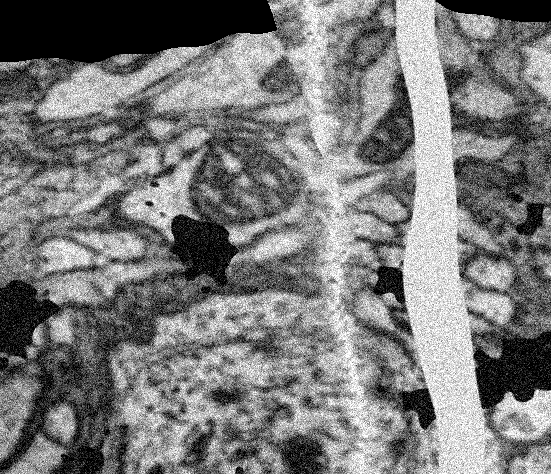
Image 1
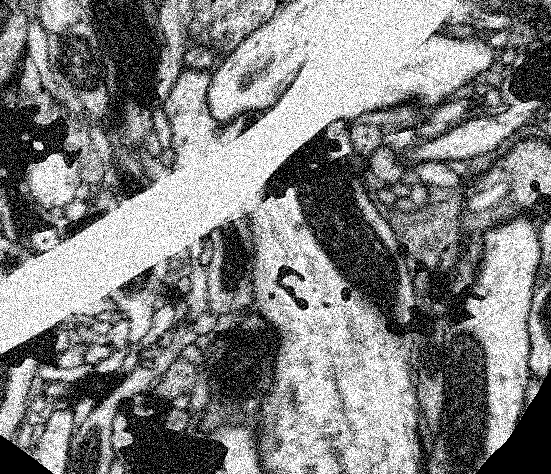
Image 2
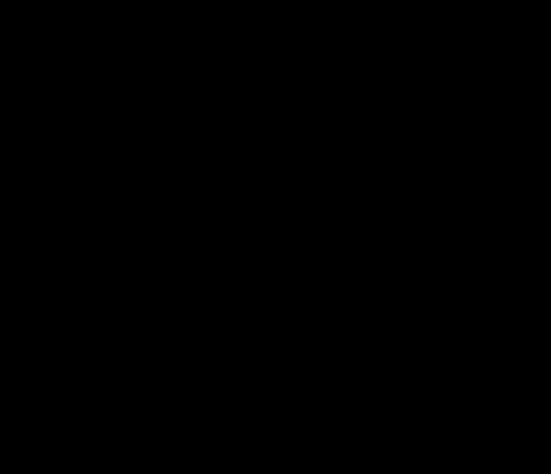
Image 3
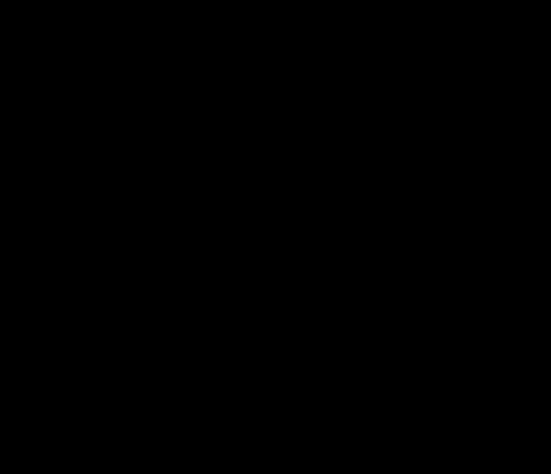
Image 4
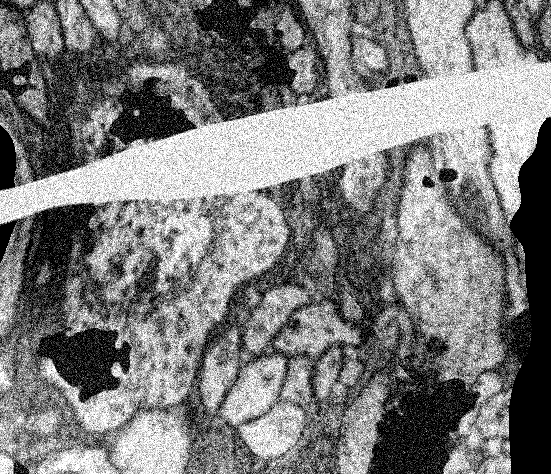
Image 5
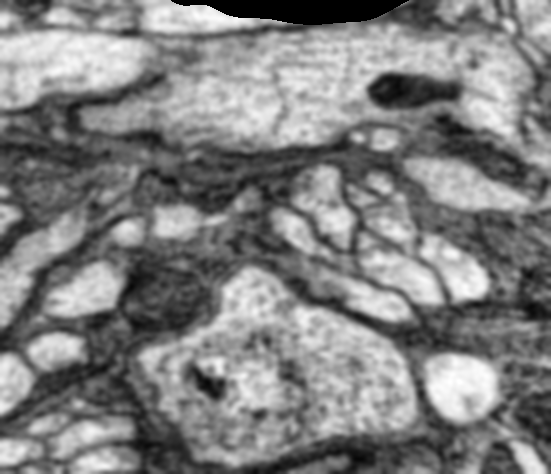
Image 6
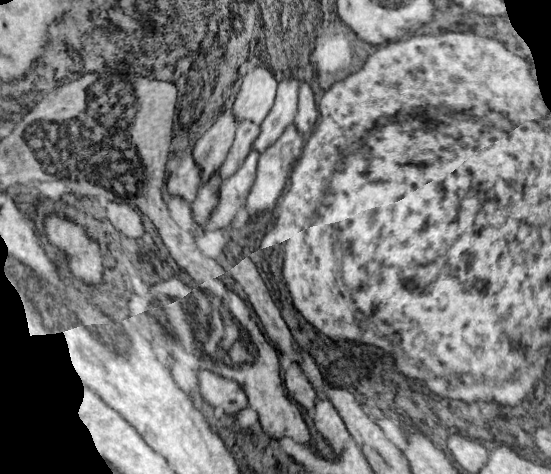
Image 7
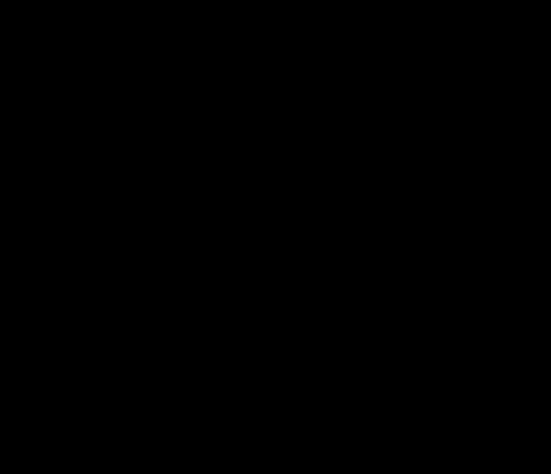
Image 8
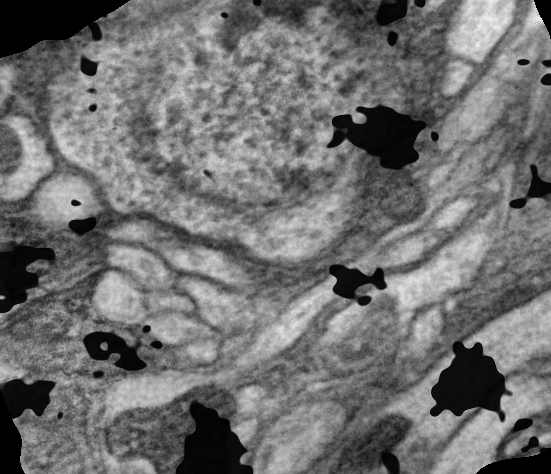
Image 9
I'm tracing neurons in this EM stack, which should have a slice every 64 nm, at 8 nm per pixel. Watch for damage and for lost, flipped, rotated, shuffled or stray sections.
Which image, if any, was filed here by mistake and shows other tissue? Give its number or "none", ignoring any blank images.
2

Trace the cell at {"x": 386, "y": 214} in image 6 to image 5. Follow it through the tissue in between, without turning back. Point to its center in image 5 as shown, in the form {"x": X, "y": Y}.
{"x": 297, "y": 384}

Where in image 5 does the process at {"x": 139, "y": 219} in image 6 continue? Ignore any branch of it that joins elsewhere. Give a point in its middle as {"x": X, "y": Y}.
{"x": 289, "y": 33}

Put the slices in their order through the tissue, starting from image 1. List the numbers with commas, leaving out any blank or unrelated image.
1, 7, 9, 5, 6

